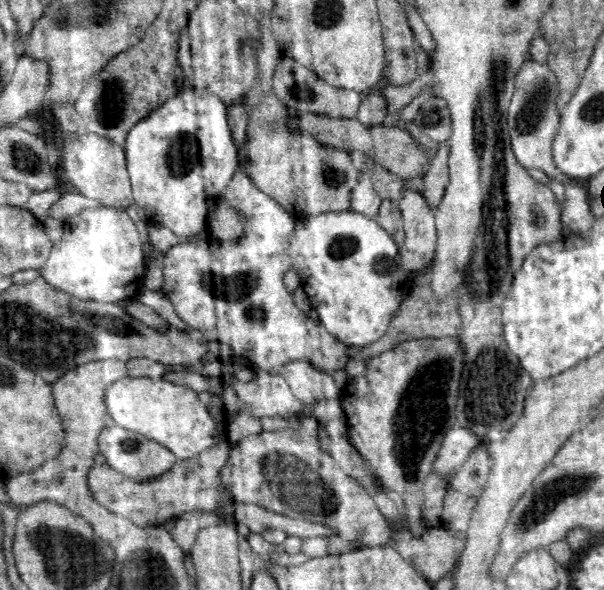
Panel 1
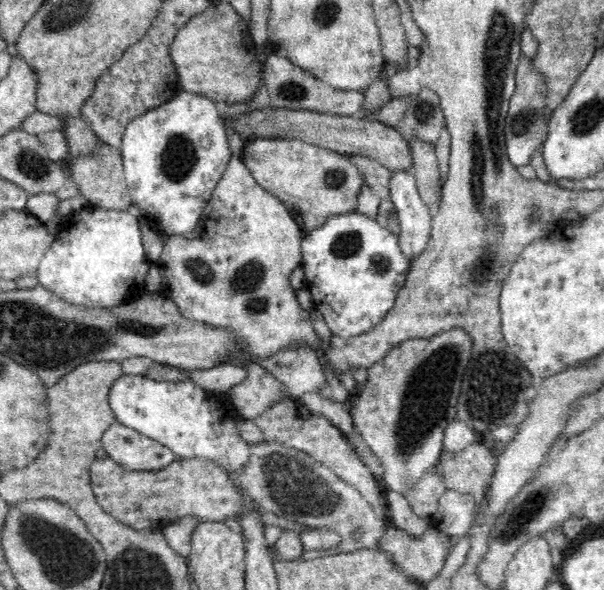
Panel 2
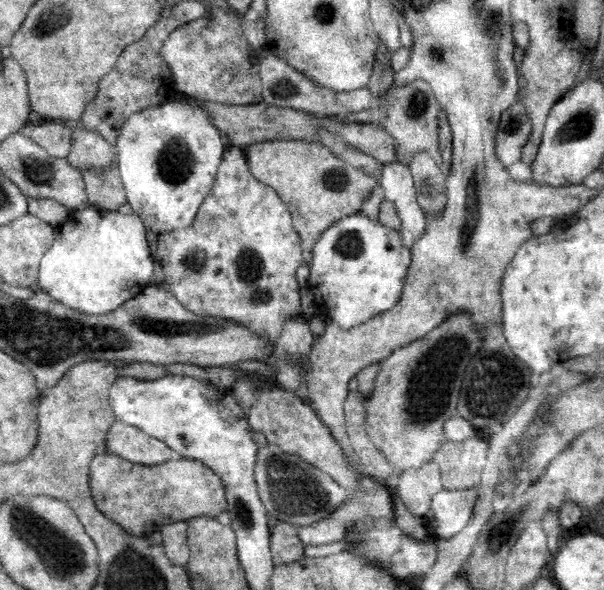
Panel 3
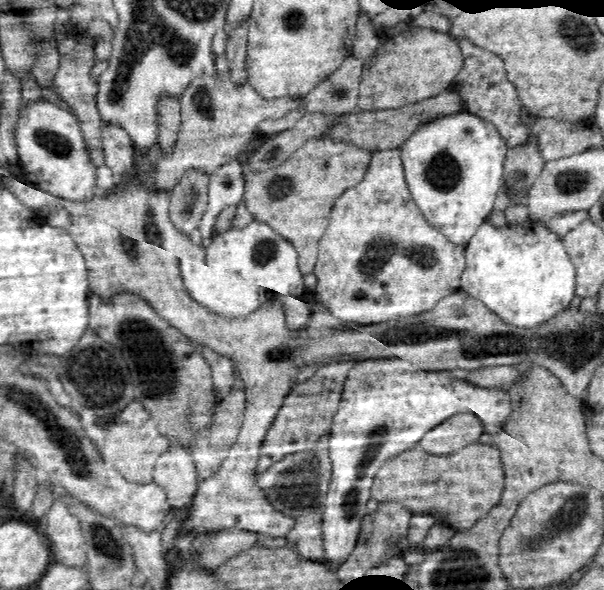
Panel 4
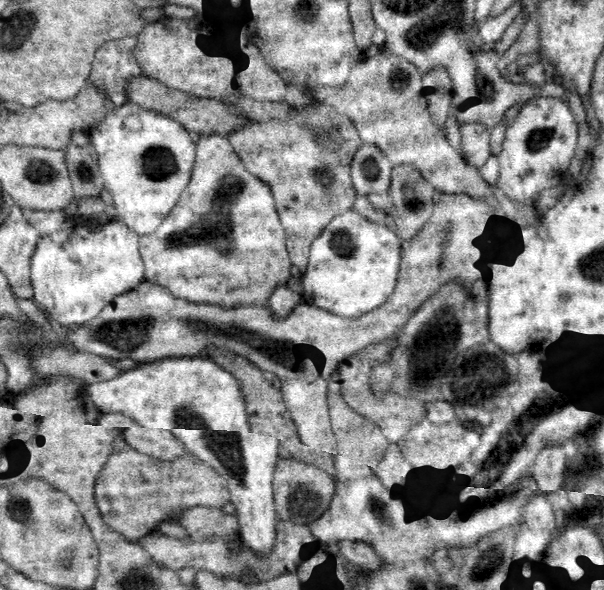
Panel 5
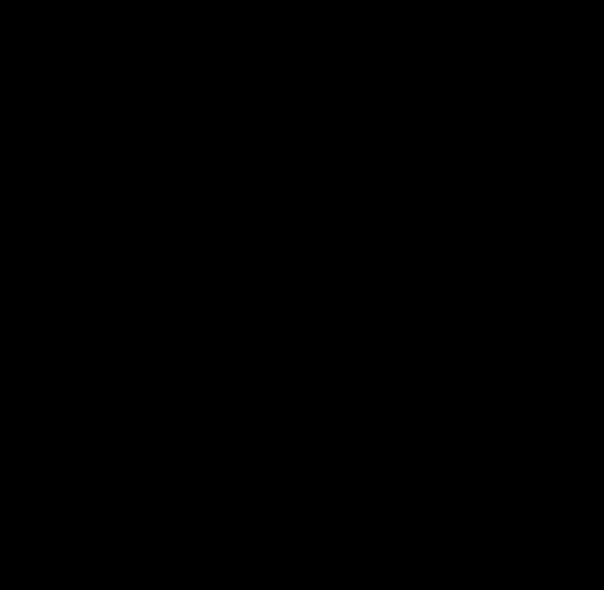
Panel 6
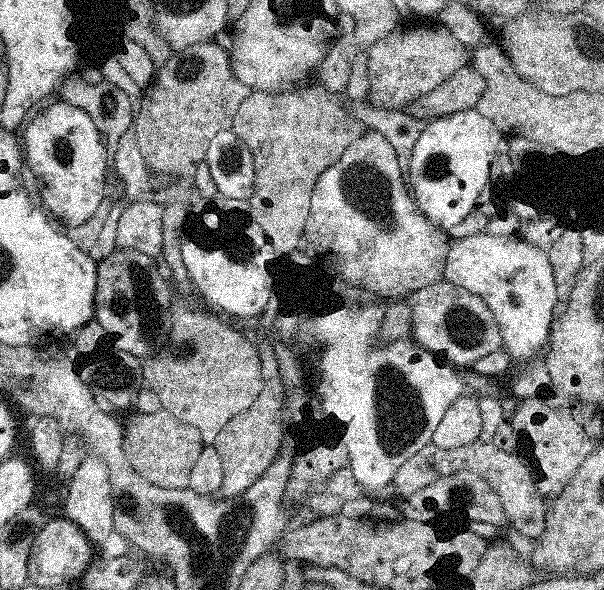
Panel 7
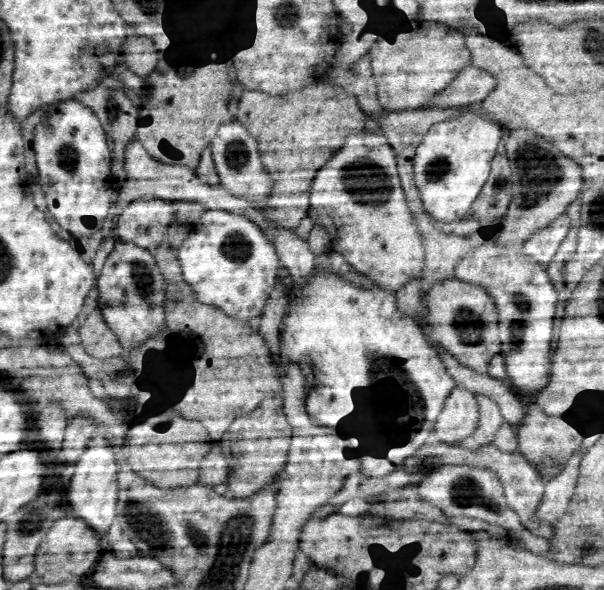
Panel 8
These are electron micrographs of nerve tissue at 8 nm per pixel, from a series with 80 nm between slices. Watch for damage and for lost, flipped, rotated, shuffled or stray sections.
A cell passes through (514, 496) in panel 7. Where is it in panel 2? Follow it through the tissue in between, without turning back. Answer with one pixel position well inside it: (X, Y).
(151, 500)

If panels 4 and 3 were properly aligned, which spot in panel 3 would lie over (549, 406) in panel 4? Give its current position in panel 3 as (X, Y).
(68, 399)

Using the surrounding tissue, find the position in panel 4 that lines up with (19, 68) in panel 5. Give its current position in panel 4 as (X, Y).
(584, 77)

